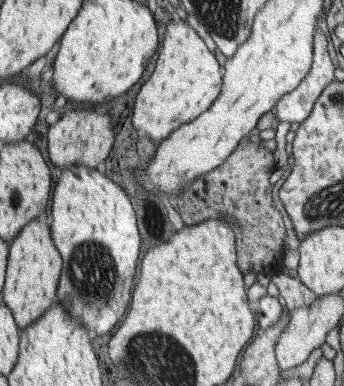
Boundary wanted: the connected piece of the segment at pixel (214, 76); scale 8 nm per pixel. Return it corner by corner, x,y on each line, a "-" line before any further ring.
176,17
174,23
168,23
162,45
155,70
136,95
132,113
134,127
156,144
204,113
219,96
223,82
220,63
186,20

